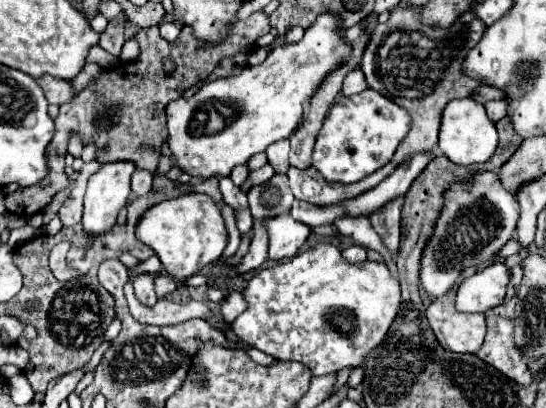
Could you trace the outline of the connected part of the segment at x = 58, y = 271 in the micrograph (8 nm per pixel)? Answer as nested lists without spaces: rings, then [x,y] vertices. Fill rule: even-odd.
[[[61,242],[51,250],[49,255],[49,267],[51,267],[53,275],[59,281],[71,281],[71,279],[77,279],[77,277],[83,275],[77,269],[73,269],[73,267],[69,267],[68,265],[67,253],[70,247],[69,242]]]

